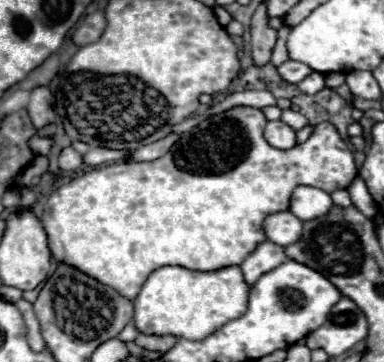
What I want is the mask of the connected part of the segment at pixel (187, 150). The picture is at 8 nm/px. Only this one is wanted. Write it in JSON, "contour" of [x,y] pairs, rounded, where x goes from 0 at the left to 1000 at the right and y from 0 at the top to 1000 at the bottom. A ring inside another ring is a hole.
{"contour":[[[615,293],[615,298],[599,298],[589,309],[573,309],[563,320],[547,320],[547,331],[531,331],[505,365],[490,365],[479,370],[448,409],[438,425],[427,425],[422,436],[401,442],[401,448],[297,448],[286,459],[260,459],[260,464],[245,464],[193,497],[182,497],[177,508],[156,514],[151,525],[141,525],[115,569],[115,591],[109,591],[109,619],[120,630],[120,646],[125,646],[125,680],[130,680],[130,696],[135,707],[161,724],[172,718],[172,729],[193,729],[193,740],[224,751],[229,762],[245,762],[255,779],[297,796],[302,807],[313,807],[318,818],[328,823],[354,823],[370,785],[380,779],[385,757],[422,740],[422,735],[474,735],[474,740],[490,740],[490,746],[521,746],[521,751],[557,751],[557,746],[578,746],[578,740],[594,740],[594,735],[625,735],[630,718],[661,696],[661,685],[693,663],[693,646],[688,646],[688,608],[693,597],[714,591],[714,586],[734,586],[734,580],[750,580],[755,569],[755,541],[760,541],[760,525],[771,514],[823,514],[844,530],[870,530],[870,525],[885,525],[885,519],[906,519],[917,508],[917,497],[927,492],[932,481],[932,464],[927,464],[927,448],[922,448],[922,425],[917,414],[901,403],[901,392],[891,387],[885,365],[875,359],[870,343],[859,337],[839,337],[823,348],[823,359],[813,365],[813,376],[786,398],[786,403],[766,403],[766,409],[750,409],[750,414],[724,414],[714,403],[703,403],[688,381],[688,348],[693,348],[693,320],[677,298],[656,298],[656,293]]]}

